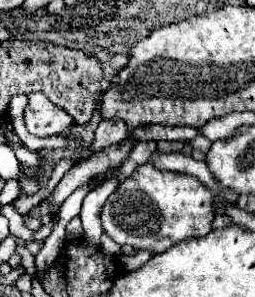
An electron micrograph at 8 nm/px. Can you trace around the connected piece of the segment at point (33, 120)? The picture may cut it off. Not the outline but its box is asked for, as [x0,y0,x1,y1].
[24,93,72,137]

